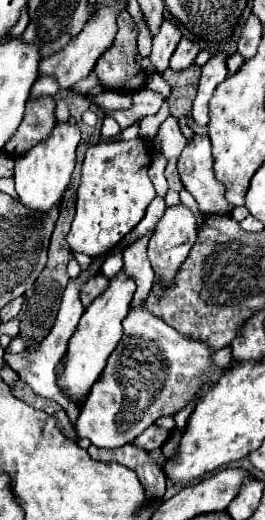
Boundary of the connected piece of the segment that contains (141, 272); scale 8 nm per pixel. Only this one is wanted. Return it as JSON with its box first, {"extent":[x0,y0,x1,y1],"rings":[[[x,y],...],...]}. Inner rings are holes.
{"extent":[75,231,225,449],"rings":[[[150,231],[123,252],[123,269],[129,277],[131,277],[137,289],[133,296],[133,303],[129,309],[129,315],[123,321],[123,337],[117,345],[117,349],[109,355],[107,365],[99,377],[99,381],[91,387],[91,393],[87,397],[87,401],[81,407],[75,431],[77,437],[87,437],[95,447],[103,447],[103,449],[115,449],[115,447],[123,447],[133,443],[149,425],[153,425],[159,417],[165,415],[175,415],[177,411],[181,411],[191,399],[193,395],[201,389],[201,385],[205,381],[217,381],[225,369],[221,367],[213,367],[211,363],[211,351],[205,343],[201,341],[193,341],[183,337],[181,333],[177,333],[173,327],[169,327],[165,321],[161,321],[159,317],[151,315],[143,306],[144,299],[150,292],[155,277],[154,271],[148,260],[146,248],[154,231]]]}

